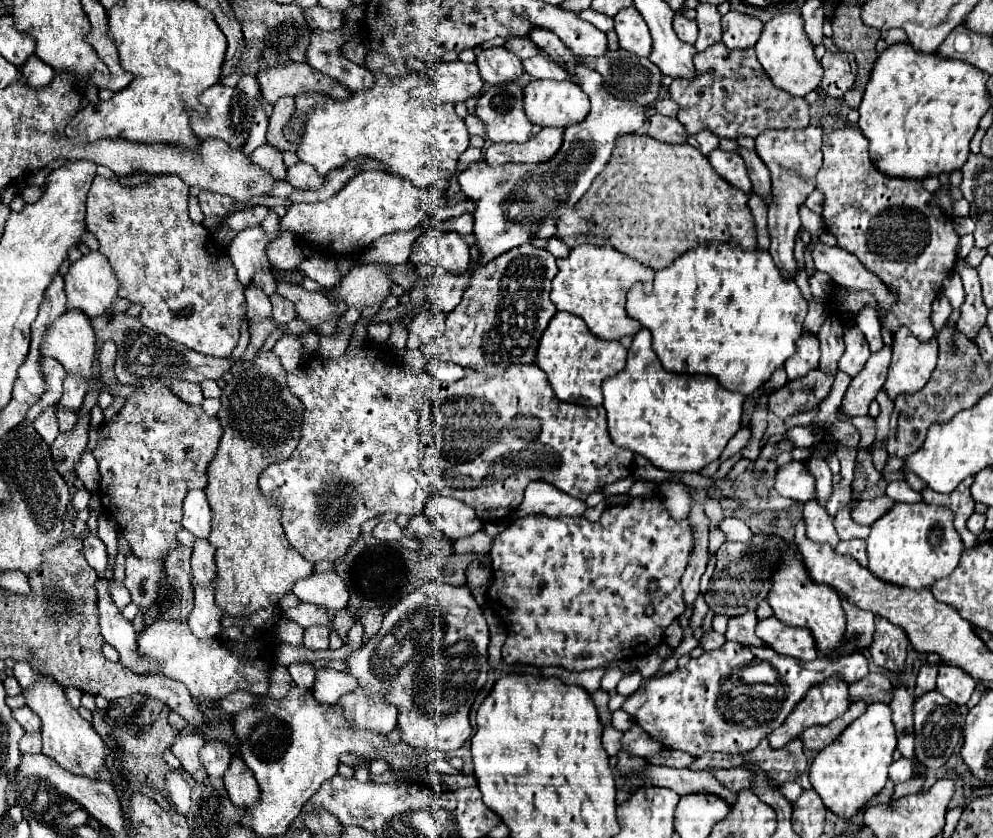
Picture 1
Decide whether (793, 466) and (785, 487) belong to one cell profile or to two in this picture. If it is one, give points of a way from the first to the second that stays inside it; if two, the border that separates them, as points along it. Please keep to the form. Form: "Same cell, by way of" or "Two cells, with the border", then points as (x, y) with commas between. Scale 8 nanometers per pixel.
Same cell, by way of (790, 477)

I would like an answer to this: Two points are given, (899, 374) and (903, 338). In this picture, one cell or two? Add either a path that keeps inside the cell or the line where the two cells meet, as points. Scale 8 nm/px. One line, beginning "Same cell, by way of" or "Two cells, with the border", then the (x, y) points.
Same cell, by way of (904, 356)

